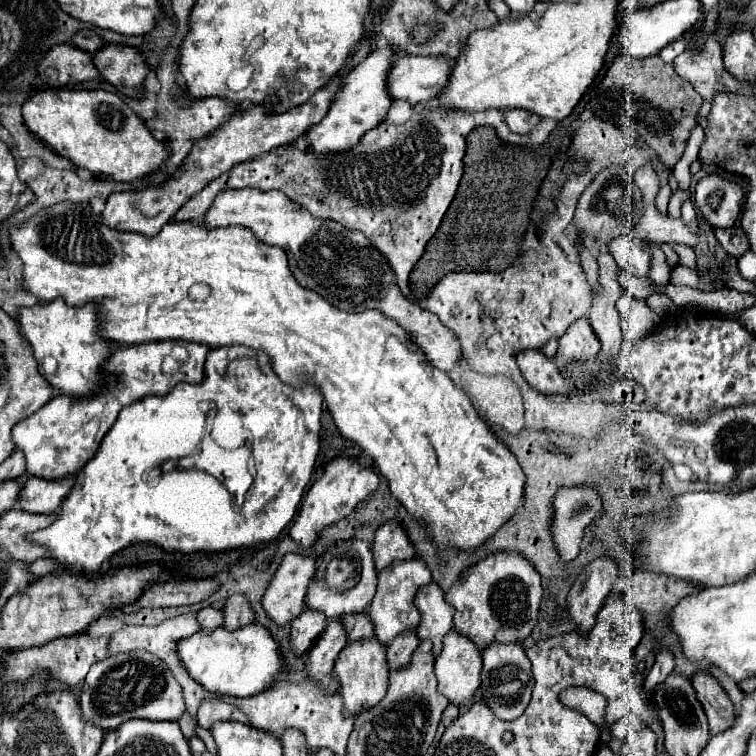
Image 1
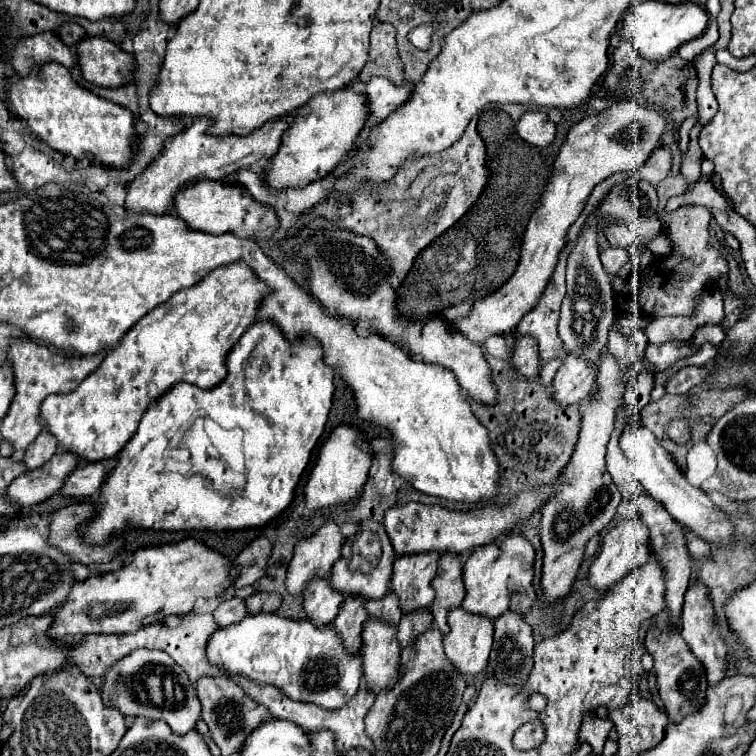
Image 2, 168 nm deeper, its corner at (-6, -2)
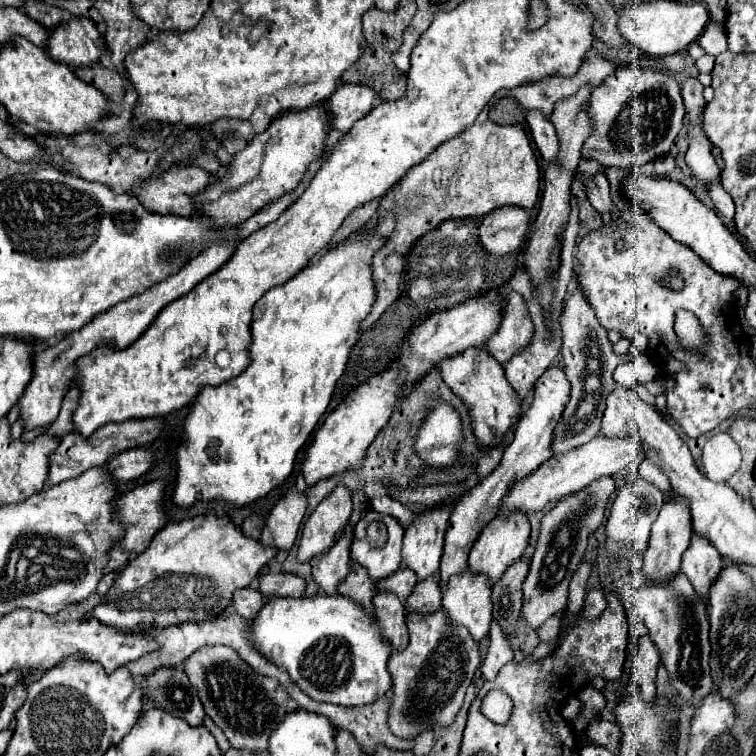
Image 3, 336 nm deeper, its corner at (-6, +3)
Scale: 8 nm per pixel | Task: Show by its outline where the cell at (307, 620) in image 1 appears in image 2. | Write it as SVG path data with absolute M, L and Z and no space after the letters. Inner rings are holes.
M318 579L306 585L302 605L308 621L318 627L326 627L334 621L342 601L344 597L340 597L340 593L332 593L332 589L328 589L328 579Z

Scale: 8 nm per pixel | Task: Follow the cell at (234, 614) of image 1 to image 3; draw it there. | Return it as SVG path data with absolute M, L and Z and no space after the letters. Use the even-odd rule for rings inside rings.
M282 570L276 572L268 572L258 576L258 588L262 590L262 594L266 596L304 596L306 590L306 580L296 576L296 574L288 574Z

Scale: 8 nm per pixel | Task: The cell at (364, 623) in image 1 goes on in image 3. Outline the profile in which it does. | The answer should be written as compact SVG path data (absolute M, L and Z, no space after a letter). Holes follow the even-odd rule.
M400 568L396 574L378 580L376 586L378 586L378 590L390 590L390 592L394 592L402 602L406 602L406 598L410 596L410 592L412 592L412 588L414 588L416 582L418 580L416 580L414 570Z

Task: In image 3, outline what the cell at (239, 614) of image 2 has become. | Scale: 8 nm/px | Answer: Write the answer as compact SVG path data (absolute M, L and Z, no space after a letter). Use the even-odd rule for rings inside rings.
M246 588L246 590L240 590L236 592L234 596L234 608L240 616L244 616L246 620L254 618L260 608L266 604L266 598L262 592L258 592L256 588Z

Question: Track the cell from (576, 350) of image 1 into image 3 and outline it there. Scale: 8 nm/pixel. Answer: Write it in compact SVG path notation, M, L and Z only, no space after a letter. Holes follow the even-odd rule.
M548 368L534 384L534 400L530 408L522 414L518 428L514 432L514 440L506 446L504 456L496 470L484 478L480 484L476 484L472 490L468 490L462 500L456 504L452 516L450 516L450 526L446 530L446 542L444 542L444 554L440 562L440 584L446 586L448 578L452 574L460 574L468 566L468 554L472 544L476 542L480 530L496 516L504 502L504 494L510 492L510 488L530 476L544 460L552 456L550 444L552 444L552 432L562 416L564 404L568 402L568 380L564 376L564 370L560 368Z

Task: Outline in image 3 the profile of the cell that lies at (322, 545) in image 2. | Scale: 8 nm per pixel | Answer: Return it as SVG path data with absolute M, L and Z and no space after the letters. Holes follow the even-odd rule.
M340 484L316 506L316 510L306 520L298 560L308 562L316 554L326 552L326 548L330 548L344 532L346 524L350 522L350 514L352 514L350 490L344 484Z

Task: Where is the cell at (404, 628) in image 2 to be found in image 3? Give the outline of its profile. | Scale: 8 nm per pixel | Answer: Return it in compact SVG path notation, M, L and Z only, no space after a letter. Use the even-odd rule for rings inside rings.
M434 574L434 576L428 576L416 584L412 594L408 596L406 610L430 614L430 612L436 612L440 608L442 608L442 588L440 588L438 574Z

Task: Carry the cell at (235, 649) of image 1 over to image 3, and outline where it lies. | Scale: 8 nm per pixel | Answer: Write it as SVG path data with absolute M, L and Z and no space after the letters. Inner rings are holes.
M338 592L310 598L270 598L250 622L248 636L266 658L286 668L290 678L318 702L364 706L392 688L388 672L392 646L380 634L378 620Z

